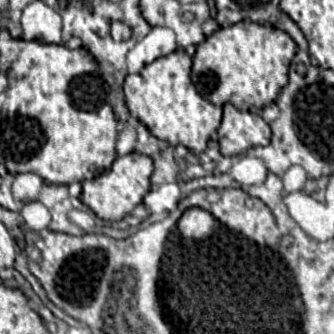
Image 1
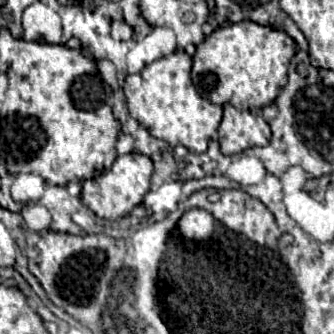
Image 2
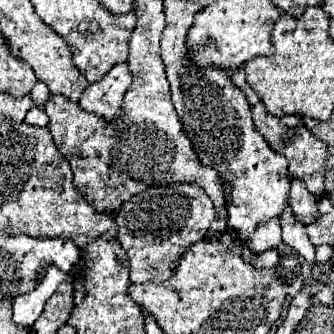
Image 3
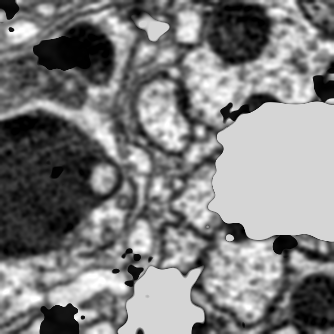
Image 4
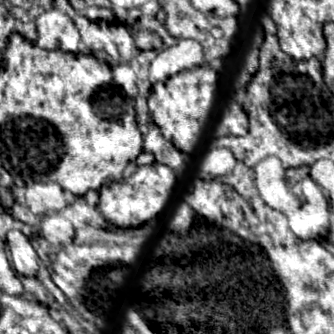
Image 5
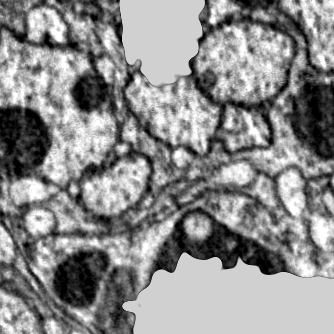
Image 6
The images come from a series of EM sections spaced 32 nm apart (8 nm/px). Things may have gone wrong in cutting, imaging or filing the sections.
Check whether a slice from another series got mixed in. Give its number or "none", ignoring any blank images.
3

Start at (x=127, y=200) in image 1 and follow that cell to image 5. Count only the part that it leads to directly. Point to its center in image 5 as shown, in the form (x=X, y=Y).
(x=127, y=202)

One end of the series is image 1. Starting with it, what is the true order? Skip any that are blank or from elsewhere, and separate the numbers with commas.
1, 2, 4, 5, 6

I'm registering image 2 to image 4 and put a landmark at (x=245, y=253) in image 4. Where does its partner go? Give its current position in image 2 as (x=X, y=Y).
(x=226, y=67)

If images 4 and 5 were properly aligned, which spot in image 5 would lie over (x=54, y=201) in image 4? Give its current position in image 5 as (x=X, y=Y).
(x=216, y=257)

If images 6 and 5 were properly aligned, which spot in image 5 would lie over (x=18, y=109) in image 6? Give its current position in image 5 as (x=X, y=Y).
(x=31, y=115)

